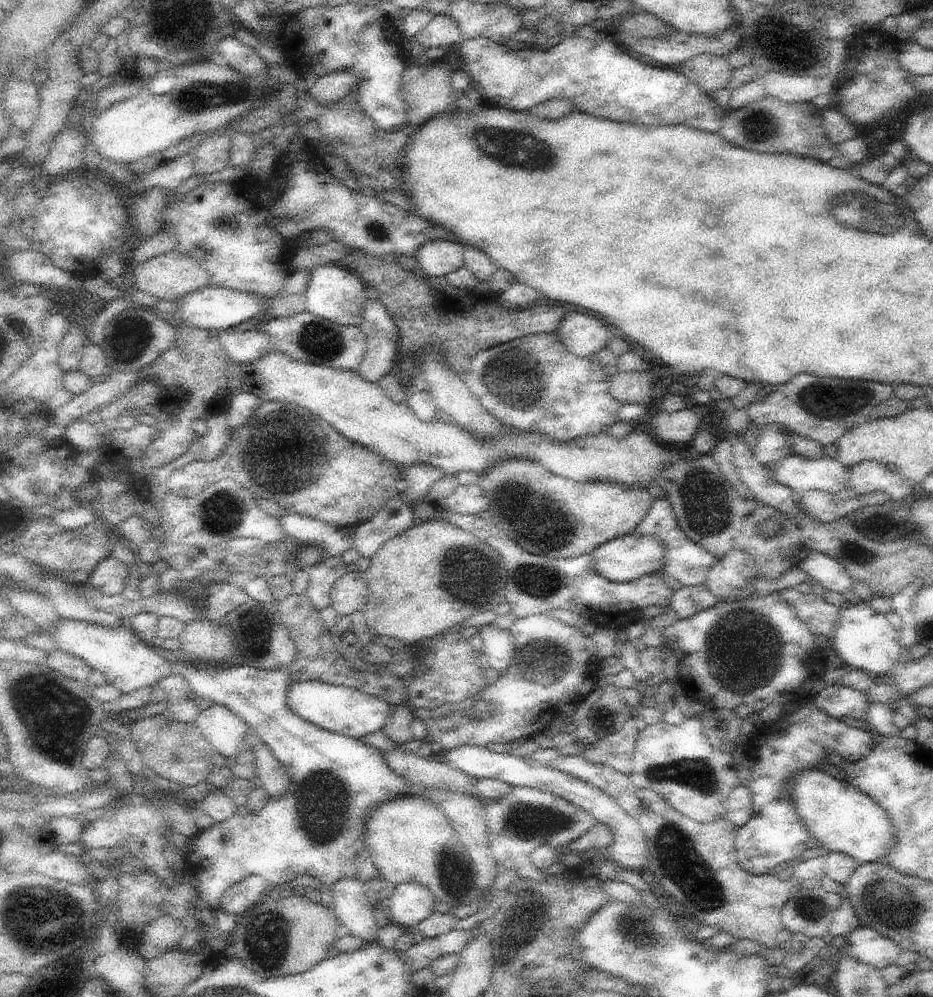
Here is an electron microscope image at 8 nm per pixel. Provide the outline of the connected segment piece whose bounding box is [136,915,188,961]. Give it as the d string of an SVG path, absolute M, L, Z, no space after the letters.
M163 915L152 920L144 930L141 946L136 952L148 961L162 952L168 952L180 947L180 940L187 934L185 922L172 916Z

